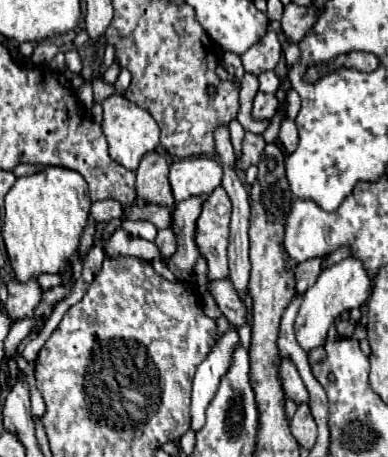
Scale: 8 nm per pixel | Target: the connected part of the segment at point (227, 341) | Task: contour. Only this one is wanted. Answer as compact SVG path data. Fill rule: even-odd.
M229 326L227 334L221 340L217 340L207 360L203 360L201 366L197 368L193 378L193 396L191 396L191 430L193 432L199 432L199 428L203 428L205 408L211 402L211 396L215 396L221 376L229 368L231 354L237 344L239 344L237 328Z

